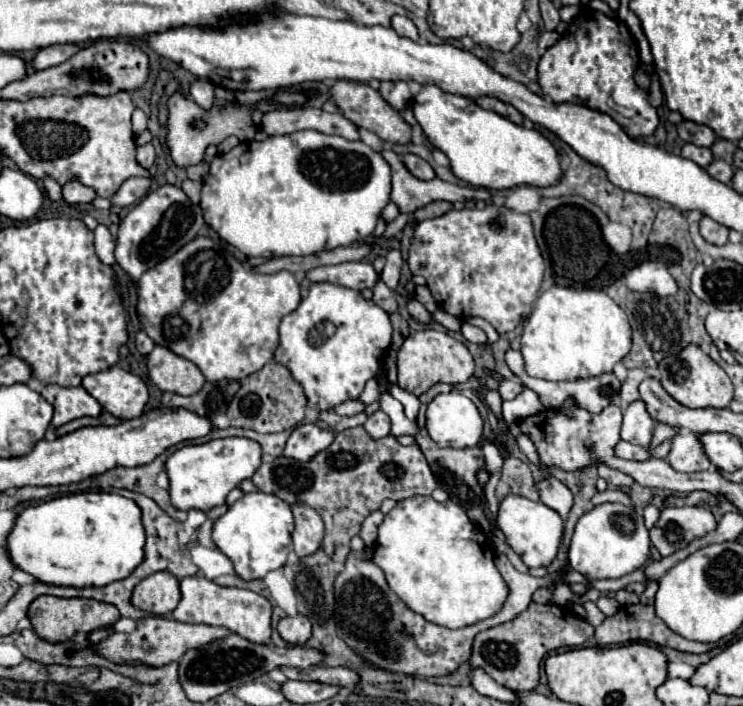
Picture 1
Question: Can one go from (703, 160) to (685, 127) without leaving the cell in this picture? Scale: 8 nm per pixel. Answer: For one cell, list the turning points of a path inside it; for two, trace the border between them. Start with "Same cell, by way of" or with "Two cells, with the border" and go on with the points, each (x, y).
Two cells, with the border (683, 143), (696, 144), (702, 147), (710, 147)

